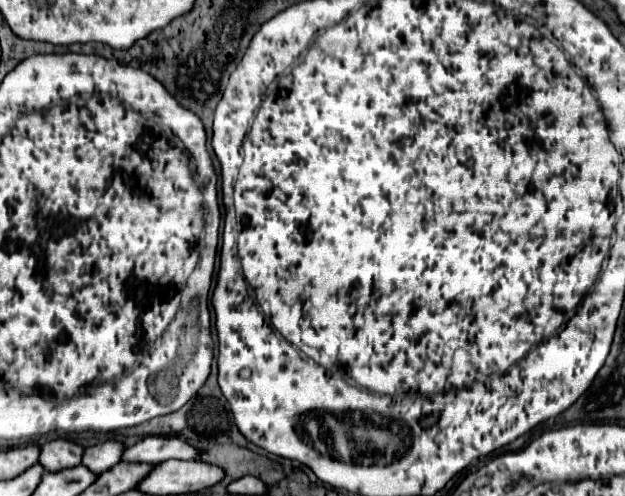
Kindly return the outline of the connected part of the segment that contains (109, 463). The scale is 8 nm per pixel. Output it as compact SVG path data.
M106 440L102 444L90 446L84 452L82 462L94 470L96 474L102 474L106 470L110 470L114 464L118 464L122 460L122 452L126 450L126 446L118 440Z

